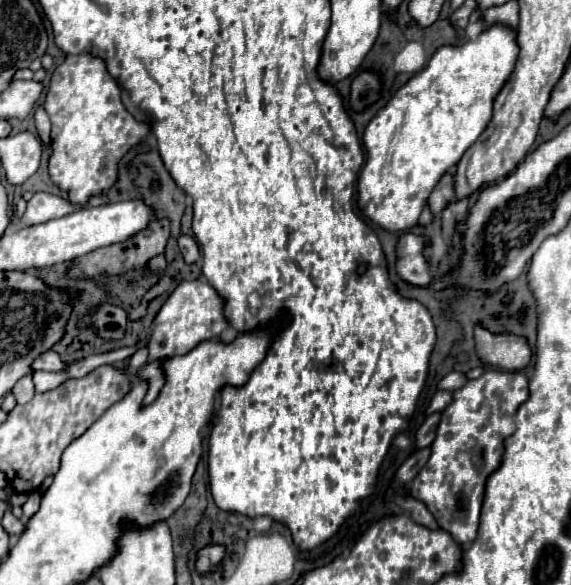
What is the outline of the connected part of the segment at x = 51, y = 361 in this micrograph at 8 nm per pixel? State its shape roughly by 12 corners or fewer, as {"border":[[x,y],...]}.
{"border":[[55,351],[43,353],[33,369],[61,371],[65,361]]}

